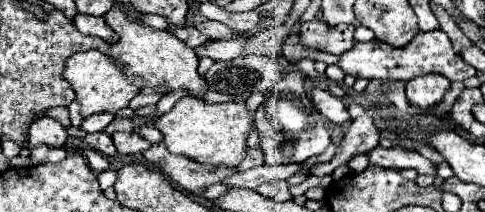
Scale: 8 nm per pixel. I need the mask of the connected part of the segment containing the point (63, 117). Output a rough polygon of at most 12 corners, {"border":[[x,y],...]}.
{"border":[[57,106],[42,112],[39,118],[57,119],[66,129],[71,125],[68,107]]}

